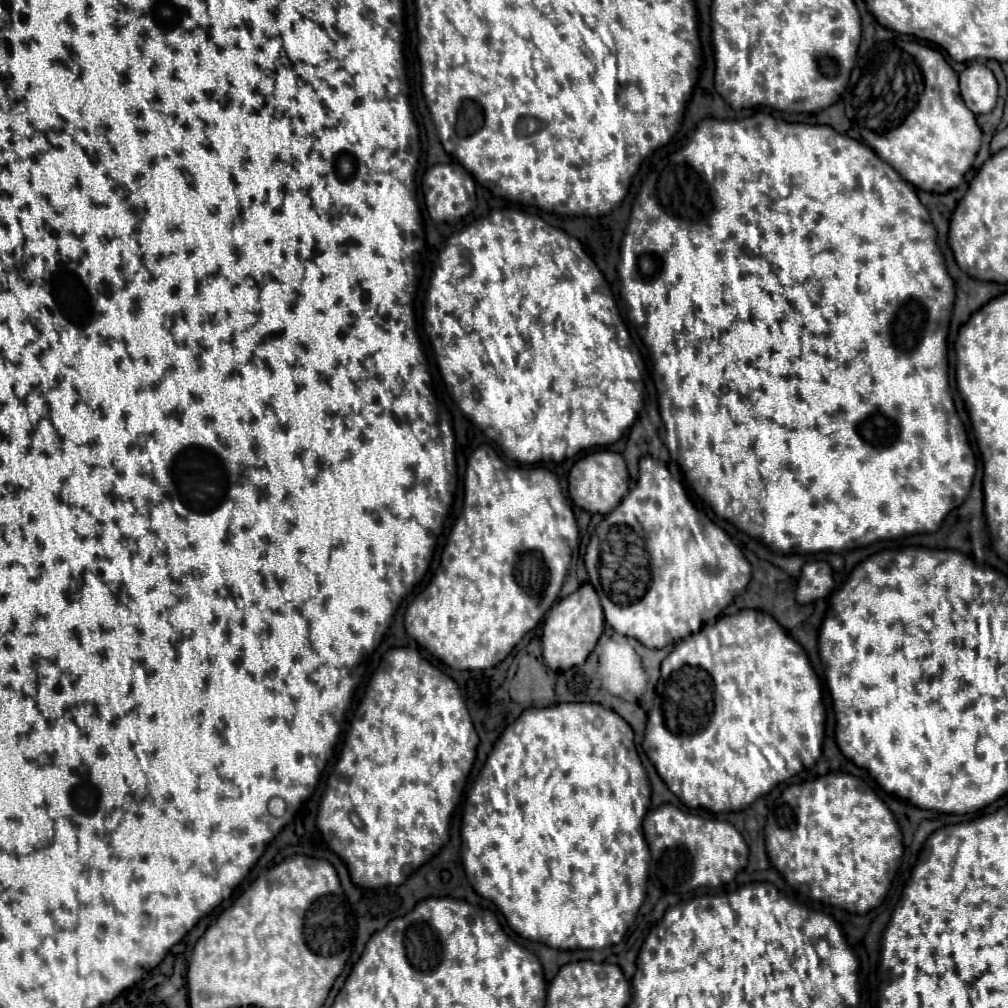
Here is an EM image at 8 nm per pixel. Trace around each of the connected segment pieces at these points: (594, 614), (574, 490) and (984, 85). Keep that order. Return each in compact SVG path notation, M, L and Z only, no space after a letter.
M584 583L576 593L560 599L546 615L542 627L542 655L550 669L566 671L570 667L582 665L590 651L596 647L604 631L604 613L598 595L590 583Z
M596 451L596 453L586 455L572 467L570 477L568 477L568 493L574 505L586 509L588 513L608 515L628 493L628 483L630 479L628 479L624 457L614 451Z
M976 61L970 63L960 73L960 89L972 113L976 115L990 113L996 107L998 83L994 79L994 73L986 65L976 63Z

